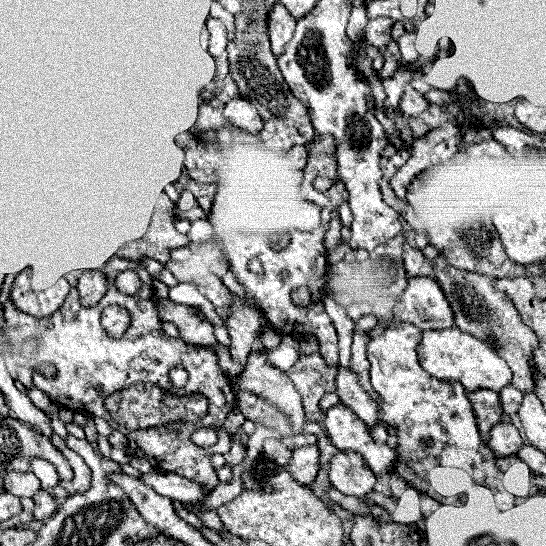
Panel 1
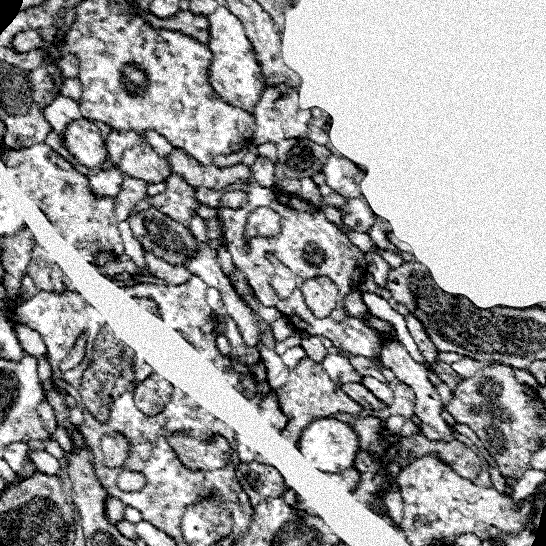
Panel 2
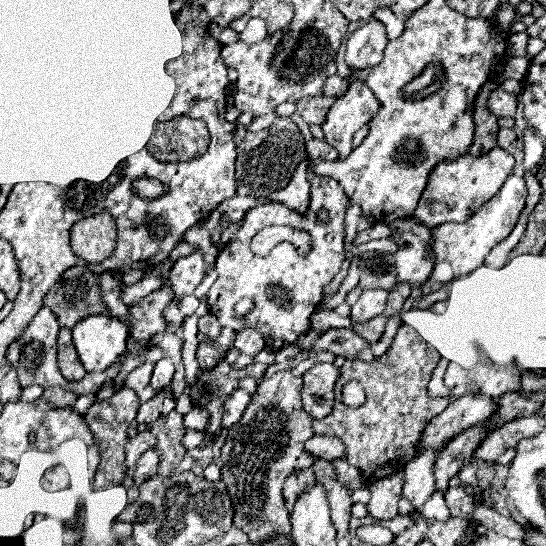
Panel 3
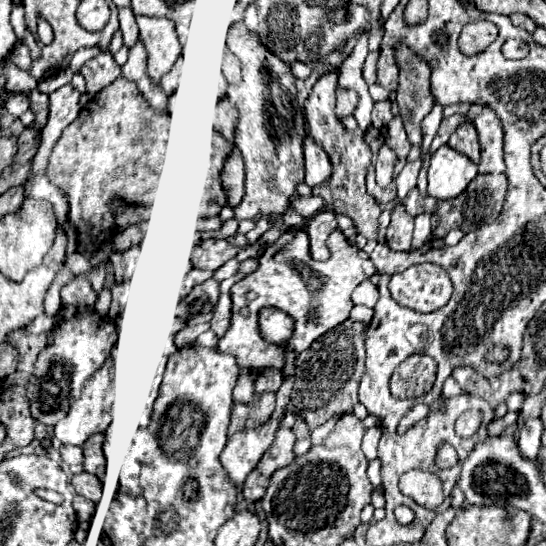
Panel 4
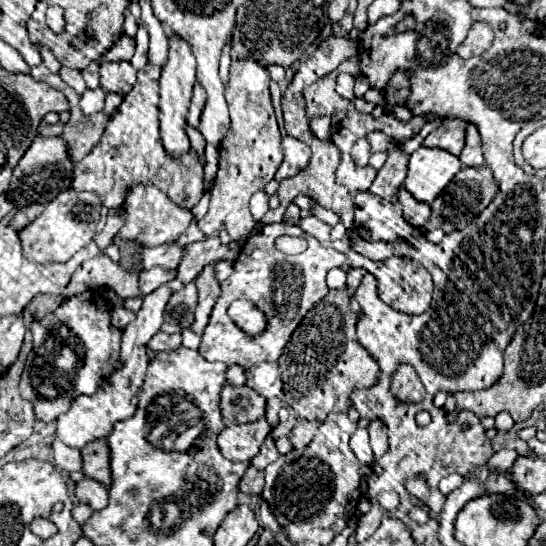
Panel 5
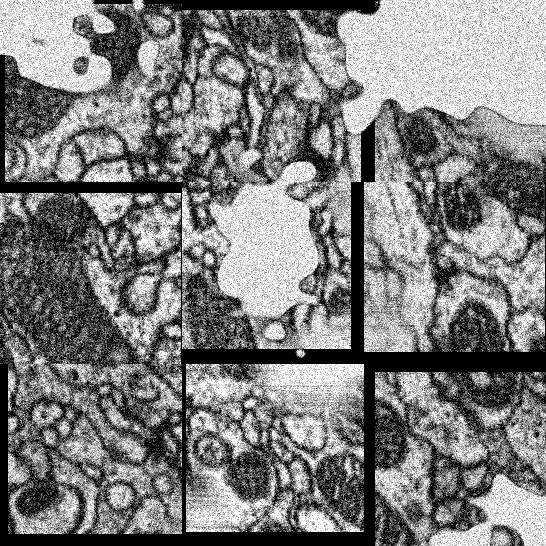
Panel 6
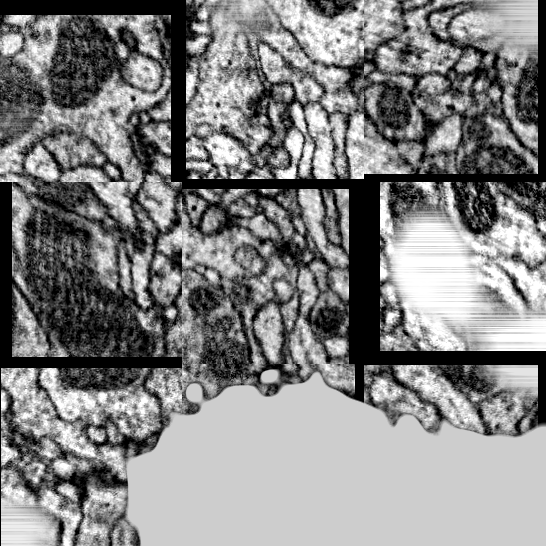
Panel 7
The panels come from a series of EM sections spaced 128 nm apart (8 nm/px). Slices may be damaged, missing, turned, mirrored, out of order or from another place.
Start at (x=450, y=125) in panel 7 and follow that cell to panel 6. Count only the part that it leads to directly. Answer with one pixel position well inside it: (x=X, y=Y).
(x=447, y=173)

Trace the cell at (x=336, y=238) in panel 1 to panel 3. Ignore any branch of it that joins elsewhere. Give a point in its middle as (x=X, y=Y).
(x=342, y=341)

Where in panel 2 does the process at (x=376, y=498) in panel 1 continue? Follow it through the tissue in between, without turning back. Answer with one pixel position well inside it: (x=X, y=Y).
(x=69, y=87)

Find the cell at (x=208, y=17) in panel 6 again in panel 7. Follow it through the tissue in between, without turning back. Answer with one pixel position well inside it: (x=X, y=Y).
(x=228, y=77)

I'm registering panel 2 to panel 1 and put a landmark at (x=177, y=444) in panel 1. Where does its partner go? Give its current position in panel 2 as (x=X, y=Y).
(x=77, y=344)

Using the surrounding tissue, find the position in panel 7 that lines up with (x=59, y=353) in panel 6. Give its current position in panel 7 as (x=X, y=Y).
(x=79, y=346)

